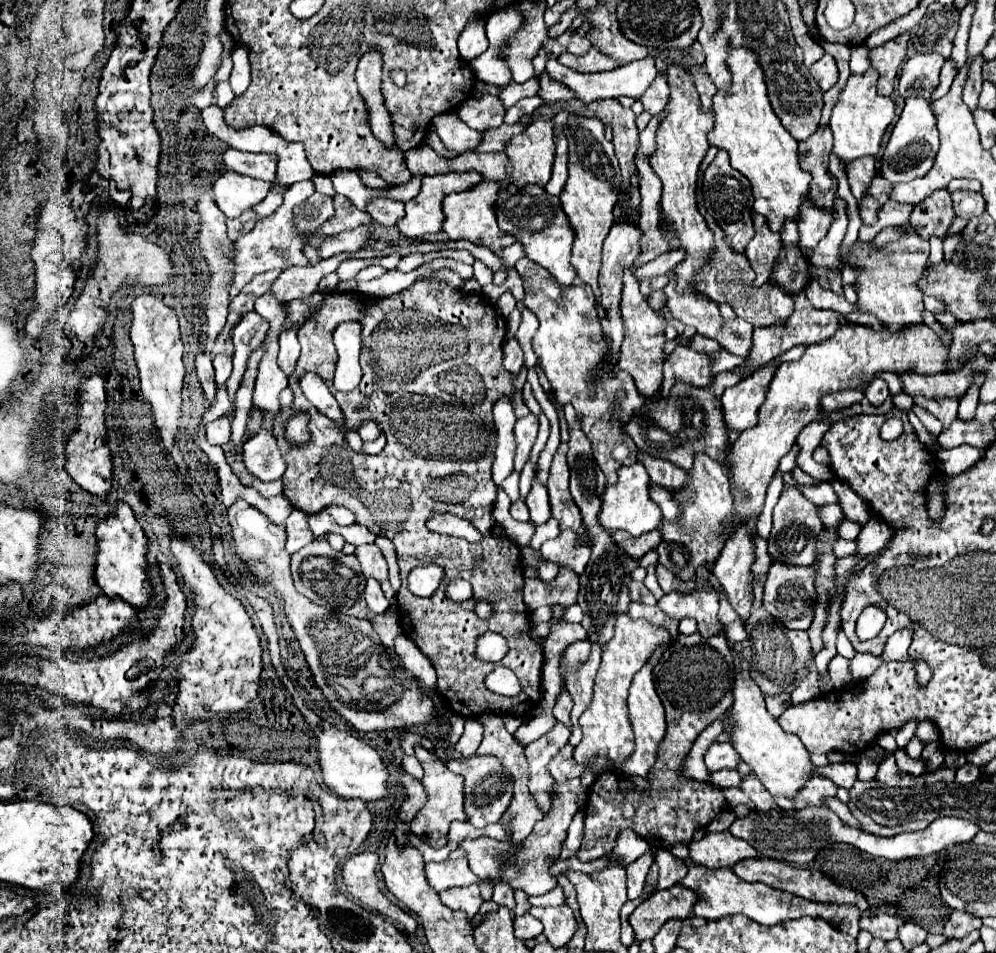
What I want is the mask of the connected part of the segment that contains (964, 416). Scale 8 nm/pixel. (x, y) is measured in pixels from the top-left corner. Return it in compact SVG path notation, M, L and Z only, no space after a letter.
M973 387L973 391L967 391L967 395L959 401L959 413L957 417L961 421L971 421L975 417L975 409L977 409L977 403L979 403L979 387Z

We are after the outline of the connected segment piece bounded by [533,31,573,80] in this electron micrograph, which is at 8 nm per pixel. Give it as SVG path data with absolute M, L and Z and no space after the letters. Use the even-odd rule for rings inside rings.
M565 31L563 35L559 35L557 39L549 39L545 43L545 47L541 47L541 51L537 53L537 59L533 59L533 65L535 65L535 78L540 79L541 73L545 70L545 63L551 61L551 59L559 59L561 53L567 51L567 45L573 37L573 31Z

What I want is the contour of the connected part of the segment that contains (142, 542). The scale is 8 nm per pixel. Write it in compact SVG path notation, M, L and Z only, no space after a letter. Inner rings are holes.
M119 503L115 515L105 519L97 527L97 541L99 541L99 555L97 555L97 563L95 563L97 585L105 591L107 597L111 597L111 599L119 597L125 603L129 603L135 611L147 609L155 595L153 583L147 573L149 539L127 503Z

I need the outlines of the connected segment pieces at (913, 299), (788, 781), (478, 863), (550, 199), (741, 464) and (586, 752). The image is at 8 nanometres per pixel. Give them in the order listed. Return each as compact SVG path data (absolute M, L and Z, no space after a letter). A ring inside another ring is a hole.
M903 225L907 231L901 239L889 243L881 251L869 251L867 243L855 243L853 251L845 257L847 265L861 267L863 275L857 279L857 289L859 289L859 301L855 305L847 302L843 295L837 295L829 289L823 289L817 281L811 281L805 287L805 293L809 299L817 299L817 305L821 309L837 309L838 313L846 315L850 312L870 312L893 333L905 331L909 327L925 325L923 323L923 289L919 287L919 279L925 275L929 269L927 257L929 257L929 241L921 239L911 225Z
M743 663L741 671L735 675L735 691L733 691L733 707L729 713L733 713L735 729L731 733L731 741L741 755L741 759L753 769L753 773L761 779L761 783L769 789L771 795L783 795L787 799L793 799L811 775L815 775L815 765L811 763L811 755L807 753L801 739L793 733L785 733L777 719L773 719L765 707L765 699L757 683L747 673L749 665Z
M569 779L563 785L557 783L557 799L553 799L553 807L547 813L547 817L537 823L537 827L533 827L533 831L529 833L529 837L521 842L515 857L503 857L503 854L509 850L509 842L500 843L489 837L481 837L475 841L463 841L461 847L467 851L467 859L469 859L469 867L471 871L481 879L481 881L489 881L489 883L509 883L511 889L523 889L527 895L543 895L547 891L551 891L557 885L557 879L553 875L549 875L549 867L551 867L551 859L555 859L561 851L561 843L567 837L567 827L573 819L573 815L583 809L587 805L587 789L581 787L581 779Z
M509 185L505 193L499 195L495 211L499 227L507 233L513 233L517 241L525 245L525 255L529 259L545 267L557 279L559 285L573 285L573 281L577 279L577 271L571 265L571 247L575 241L575 231L569 225L559 197L549 195L543 187L537 185L525 185L521 189Z
M841 323L841 331L837 331L837 335L833 335L833 339L827 339L827 343L809 345L801 359L797 359L793 363L783 363L781 371L777 371L777 375L773 377L773 383L769 385L769 395L767 395L765 403L761 405L757 425L743 431L739 435L739 439L733 443L731 453L729 453L729 459L733 463L729 469L729 479L733 483L733 497L735 497L733 525L751 521L761 513L767 485L771 483L781 457L785 457L791 451L799 431L807 423L821 419L821 399L827 393L837 393L843 389L859 389L859 387L863 391L877 379L879 371L891 371L891 373L915 371L921 375L943 373L945 363L947 363L947 353L949 353L947 347L941 345L937 333L931 327L917 327L917 331L905 331L905 335L893 335L891 331L885 331L885 329L873 331L869 327L855 325L855 323Z
M617 615L615 637L603 649L603 661L595 677L595 693L591 705L579 717L583 739L575 747L575 761L583 763L587 759L605 757L611 763L625 763L635 751L633 727L627 709L627 691L633 675L649 661L657 647L663 647L671 641L669 633L663 627L655 627L645 619L629 619L629 615Z

